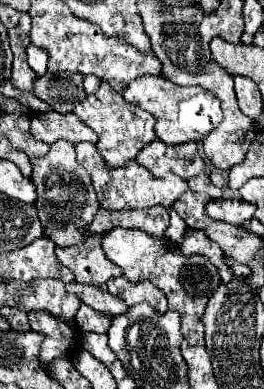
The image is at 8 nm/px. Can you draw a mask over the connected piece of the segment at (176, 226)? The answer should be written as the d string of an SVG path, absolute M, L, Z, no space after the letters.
M169 209L170 215L170 225L167 227L167 231L165 231L165 239L169 239L169 241L173 241L173 243L181 243L183 239L185 239L185 235L187 235L187 231L189 231L189 227L187 227L186 223L177 215L176 211L173 209Z

